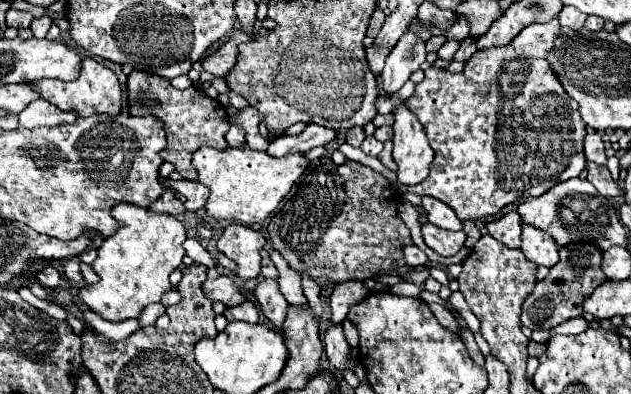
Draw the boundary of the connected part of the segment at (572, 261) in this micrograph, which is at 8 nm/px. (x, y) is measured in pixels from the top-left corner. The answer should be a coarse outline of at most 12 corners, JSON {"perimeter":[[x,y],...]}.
{"perimeter":[[569,243],[523,303],[521,323],[551,329],[583,315],[603,251]]}

